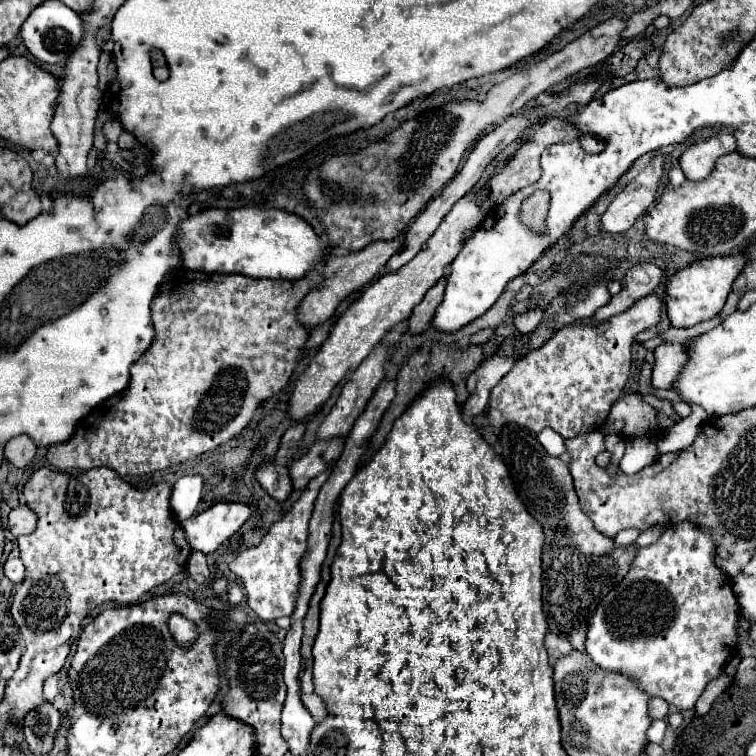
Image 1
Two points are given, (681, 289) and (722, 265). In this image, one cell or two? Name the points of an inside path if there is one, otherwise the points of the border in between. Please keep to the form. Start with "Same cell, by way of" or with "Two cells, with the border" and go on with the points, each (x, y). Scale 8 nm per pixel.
Same cell, by way of (704, 287)

